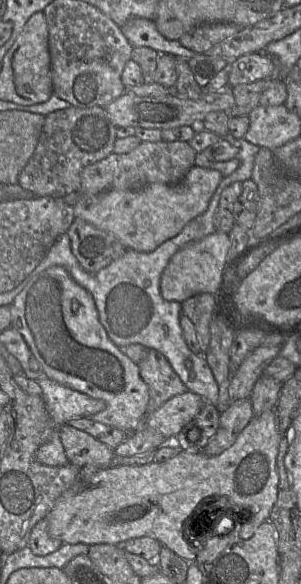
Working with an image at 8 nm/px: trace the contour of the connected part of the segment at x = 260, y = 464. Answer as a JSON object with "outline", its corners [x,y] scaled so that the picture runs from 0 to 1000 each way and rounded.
{"outline":[[[914,702],[847,712],[794,743],[777,760],[721,781],[691,781],[674,772],[598,774],[551,791],[505,791],[458,798],[355,800],[319,808],[289,824],[256,825],[183,861],[153,884],[159,914],[213,932],[365,932],[405,935],[419,926],[465,920],[502,920],[621,962],[645,962],[651,940],[615,921],[615,899],[654,866],[684,853],[738,849],[774,865],[817,875],[797,911],[804,925],[827,923],[884,890],[920,856],[927,813],[920,781],[930,743]]]}

